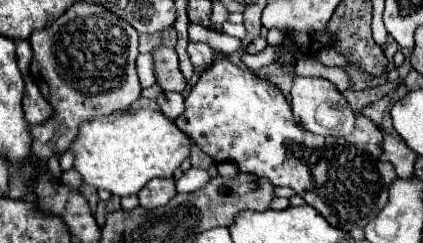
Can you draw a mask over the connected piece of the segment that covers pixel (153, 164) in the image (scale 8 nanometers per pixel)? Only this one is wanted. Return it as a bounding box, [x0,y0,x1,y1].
[71,109,191,195]

